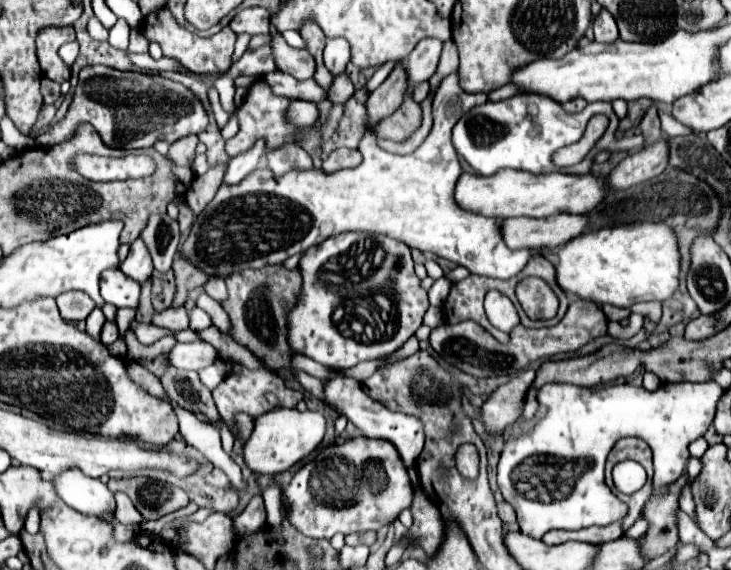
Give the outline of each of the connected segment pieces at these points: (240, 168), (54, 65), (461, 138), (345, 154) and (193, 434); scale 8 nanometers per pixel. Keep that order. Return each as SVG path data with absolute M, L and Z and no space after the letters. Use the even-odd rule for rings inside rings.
M256 142L256 146L252 146L246 154L240 154L238 158L232 158L230 166L228 166L228 172L224 176L224 184L232 186L232 184L238 184L240 180L244 180L246 174L256 170L256 166L258 166L258 162L264 154L266 154L264 142Z
M44 28L40 30L36 38L36 50L38 50L38 62L44 72L54 82L64 82L70 78L70 66L60 58L58 48L66 42L74 42L74 28Z
M518 94L506 100L498 102L486 102L482 106L474 106L470 112L466 112L452 130L452 144L456 152L480 174L490 176L500 168L514 168L514 170L528 170L528 172L554 172L558 166L552 162L552 156L556 150L570 146L578 142L584 134L584 128L588 120L596 114L604 114L610 124L604 132L604 136L596 142L594 150L588 152L584 162L578 162L562 172L586 172L594 164L594 154L600 150L630 150L630 148L642 148L646 138L634 136L616 140L616 128L618 128L618 116L612 110L610 102L590 102L582 112L566 114L566 110L554 102L548 96L542 94Z
M338 148L334 150L326 160L324 160L324 170L326 174L332 174L336 170L344 170L344 168L354 168L362 162L362 154L358 150L348 150L348 148Z
M170 400L176 416L178 416L178 424L180 424L180 436L190 444L194 446L198 452L204 454L204 458L208 458L214 466L222 468L232 486L238 490L238 492L246 492L248 490L248 484L244 482L242 474L240 474L240 466L222 450L222 444L220 444L220 432L208 424L208 422L202 422L198 420L194 414L186 412L180 404L176 404L174 400Z

